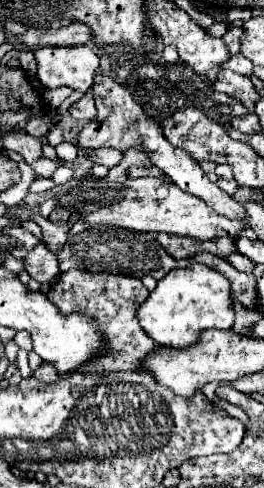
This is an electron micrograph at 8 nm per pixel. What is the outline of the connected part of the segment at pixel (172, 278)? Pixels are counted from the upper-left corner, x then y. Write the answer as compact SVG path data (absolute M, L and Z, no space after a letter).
M204 264L174 268L162 280L158 280L158 286L140 306L138 318L150 338L174 348L188 348L190 344L196 344L200 334L210 328L232 330L234 304L230 300L230 280Z

